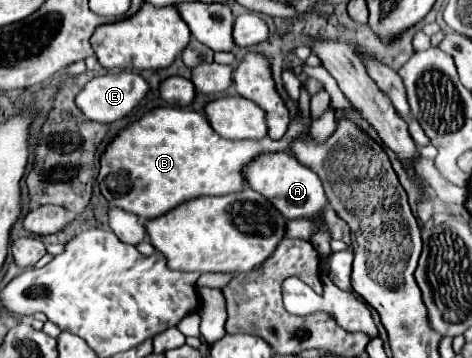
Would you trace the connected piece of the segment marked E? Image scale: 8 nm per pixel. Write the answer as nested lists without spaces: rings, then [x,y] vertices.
[[[123,70],[123,72],[103,74],[103,76],[89,80],[87,86],[77,94],[75,102],[89,120],[111,124],[121,118],[127,118],[131,114],[131,110],[141,104],[141,100],[147,96],[147,92],[149,92],[149,84],[145,82],[145,78],[141,74]]]

